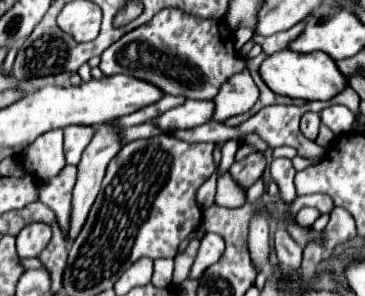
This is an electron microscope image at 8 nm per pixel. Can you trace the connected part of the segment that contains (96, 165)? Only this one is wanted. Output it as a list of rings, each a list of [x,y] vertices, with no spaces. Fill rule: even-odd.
[[[100,124],[96,126],[96,134],[92,138],[92,142],[88,144],[88,148],[84,150],[82,154],[82,160],[80,160],[80,174],[78,174],[78,180],[76,180],[76,186],[74,186],[74,192],[72,192],[72,210],[70,210],[70,226],[68,226],[68,232],[66,232],[66,238],[68,242],[74,242],[76,234],[80,234],[84,222],[86,222],[86,216],[90,212],[90,206],[94,204],[96,200],[96,194],[100,192],[100,184],[102,184],[102,178],[104,178],[104,172],[106,172],[106,166],[108,162],[120,152],[120,144],[118,144],[118,128],[112,128],[108,124]]]

